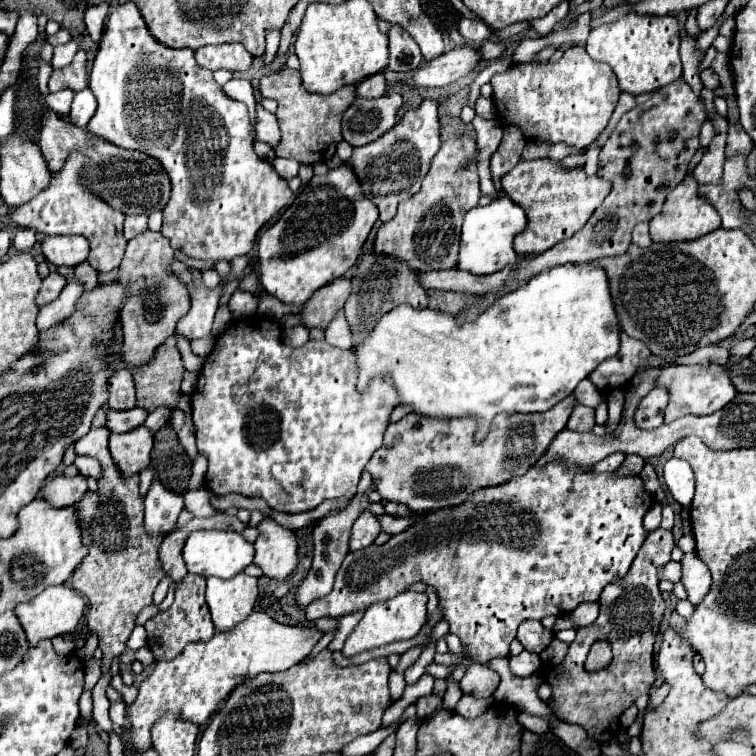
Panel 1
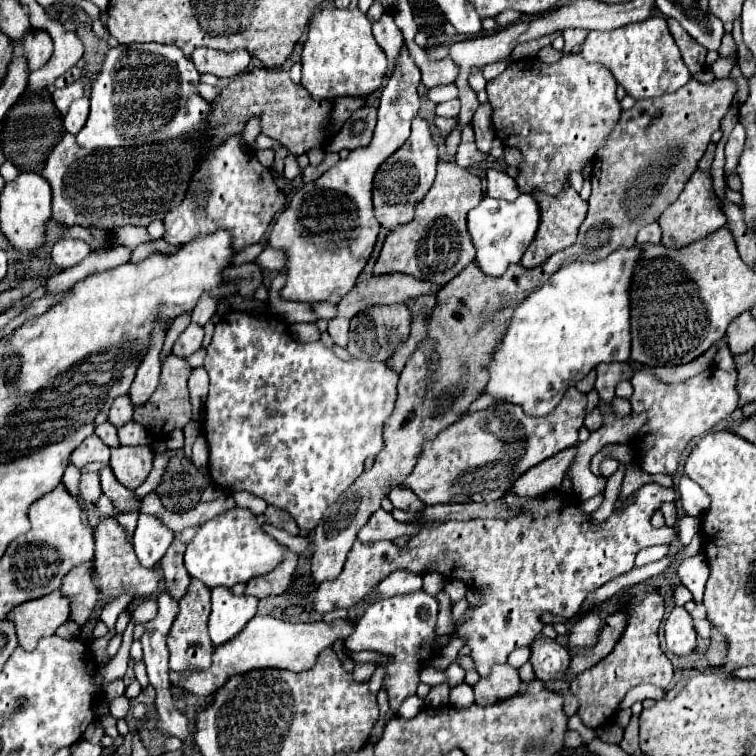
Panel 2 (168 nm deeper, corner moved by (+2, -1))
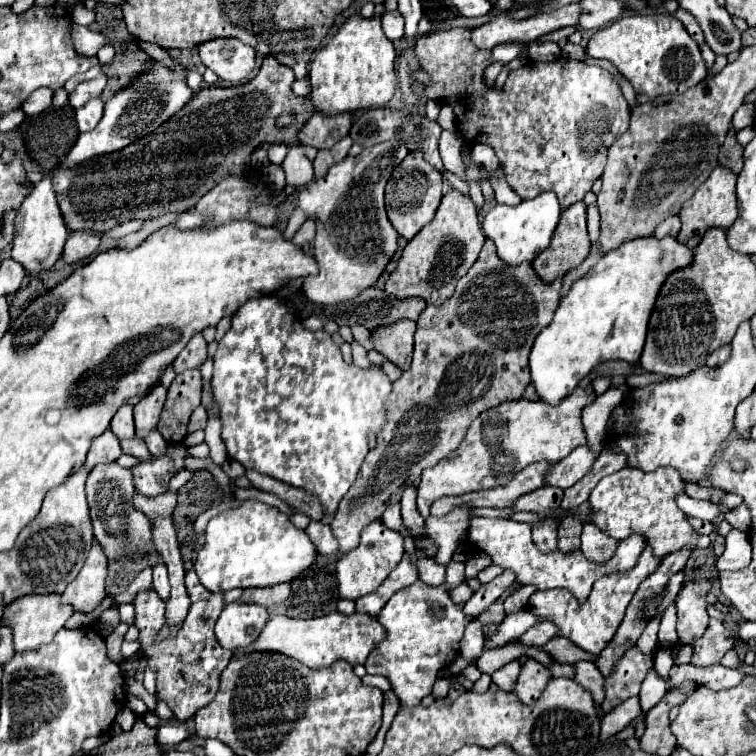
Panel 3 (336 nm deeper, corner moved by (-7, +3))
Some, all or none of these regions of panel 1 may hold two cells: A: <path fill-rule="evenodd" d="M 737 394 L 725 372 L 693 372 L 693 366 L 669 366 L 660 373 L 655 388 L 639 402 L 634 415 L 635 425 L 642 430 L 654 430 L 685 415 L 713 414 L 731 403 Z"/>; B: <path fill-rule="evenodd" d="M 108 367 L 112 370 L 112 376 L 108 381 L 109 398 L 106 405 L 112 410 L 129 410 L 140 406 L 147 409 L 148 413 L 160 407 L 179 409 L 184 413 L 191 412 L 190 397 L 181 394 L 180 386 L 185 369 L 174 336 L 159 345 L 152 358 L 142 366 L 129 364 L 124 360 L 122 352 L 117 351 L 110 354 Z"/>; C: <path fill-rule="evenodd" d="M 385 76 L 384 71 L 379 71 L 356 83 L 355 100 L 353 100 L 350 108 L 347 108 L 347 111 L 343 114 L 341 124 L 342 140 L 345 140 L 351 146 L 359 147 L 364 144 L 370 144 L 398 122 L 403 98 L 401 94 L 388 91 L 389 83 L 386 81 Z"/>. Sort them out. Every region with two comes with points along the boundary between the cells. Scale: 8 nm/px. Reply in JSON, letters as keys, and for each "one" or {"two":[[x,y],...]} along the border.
{"A":{"two":[[656,385],[662,384],[669,393],[667,405],[663,412],[664,422]]},"B":{"two":[[112,373],[118,369],[126,369],[131,374],[135,389],[136,405]]},"C":{"two":[[387,92],[379,97],[356,97]]}}

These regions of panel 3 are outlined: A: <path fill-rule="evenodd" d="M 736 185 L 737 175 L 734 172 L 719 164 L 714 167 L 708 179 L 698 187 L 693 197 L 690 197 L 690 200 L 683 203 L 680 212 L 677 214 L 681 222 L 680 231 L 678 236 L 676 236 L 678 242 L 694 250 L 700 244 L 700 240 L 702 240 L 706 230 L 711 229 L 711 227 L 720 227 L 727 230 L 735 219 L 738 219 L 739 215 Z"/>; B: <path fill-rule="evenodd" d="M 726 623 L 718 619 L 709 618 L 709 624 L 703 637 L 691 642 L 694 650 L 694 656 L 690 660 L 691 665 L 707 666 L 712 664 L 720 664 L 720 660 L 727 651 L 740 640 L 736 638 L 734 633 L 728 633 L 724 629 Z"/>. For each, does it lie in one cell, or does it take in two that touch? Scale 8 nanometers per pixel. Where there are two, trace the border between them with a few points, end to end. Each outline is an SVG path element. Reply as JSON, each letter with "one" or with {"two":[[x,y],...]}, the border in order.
{"A":"one","B":"one"}

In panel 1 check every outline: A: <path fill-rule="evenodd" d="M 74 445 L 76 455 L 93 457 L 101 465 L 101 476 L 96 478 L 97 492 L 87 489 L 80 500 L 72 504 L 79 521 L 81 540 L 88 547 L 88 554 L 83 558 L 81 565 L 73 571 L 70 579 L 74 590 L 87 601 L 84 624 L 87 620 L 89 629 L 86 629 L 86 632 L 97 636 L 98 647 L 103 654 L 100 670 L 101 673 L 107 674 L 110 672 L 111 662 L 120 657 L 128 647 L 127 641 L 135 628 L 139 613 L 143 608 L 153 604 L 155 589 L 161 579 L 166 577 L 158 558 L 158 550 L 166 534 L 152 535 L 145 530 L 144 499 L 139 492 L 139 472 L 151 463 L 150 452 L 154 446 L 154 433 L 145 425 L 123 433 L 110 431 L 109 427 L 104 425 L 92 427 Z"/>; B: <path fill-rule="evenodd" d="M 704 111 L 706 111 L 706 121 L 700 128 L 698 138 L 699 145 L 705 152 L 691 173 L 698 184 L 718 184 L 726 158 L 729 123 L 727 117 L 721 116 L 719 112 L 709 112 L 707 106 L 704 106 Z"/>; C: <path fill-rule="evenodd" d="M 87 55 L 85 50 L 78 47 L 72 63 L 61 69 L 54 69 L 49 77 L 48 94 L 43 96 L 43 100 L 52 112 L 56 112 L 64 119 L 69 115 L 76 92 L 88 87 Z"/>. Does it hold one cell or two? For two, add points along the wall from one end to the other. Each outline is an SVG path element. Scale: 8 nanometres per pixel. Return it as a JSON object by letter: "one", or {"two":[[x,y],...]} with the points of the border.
{"A":{"two":[[110,431],[107,437],[107,447],[112,460],[124,475],[128,476],[138,473]]},"B":{"two":[[706,119],[710,121],[714,134],[705,148]]},"C":{"two":[[48,93],[62,88],[68,88],[75,93]]}}

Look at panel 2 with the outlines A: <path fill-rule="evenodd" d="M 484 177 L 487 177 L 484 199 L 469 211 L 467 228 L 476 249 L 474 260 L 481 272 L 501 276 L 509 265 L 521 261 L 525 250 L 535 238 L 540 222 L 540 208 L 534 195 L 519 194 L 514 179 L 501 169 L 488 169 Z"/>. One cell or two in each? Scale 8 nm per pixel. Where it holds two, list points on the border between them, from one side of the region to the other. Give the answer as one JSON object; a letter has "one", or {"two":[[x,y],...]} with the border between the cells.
{"A":{"two":[[519,194],[512,200],[485,195]]}}

